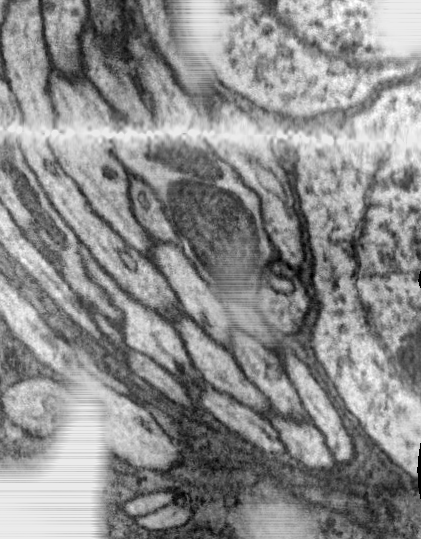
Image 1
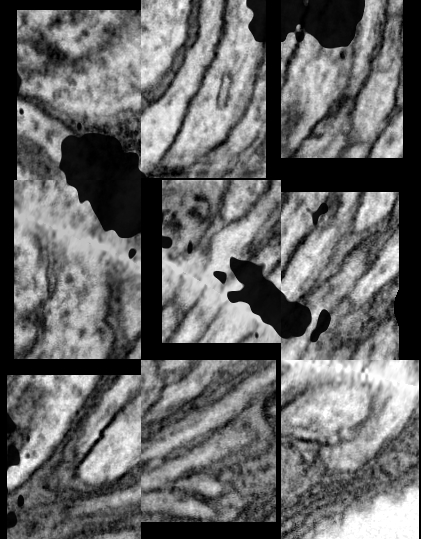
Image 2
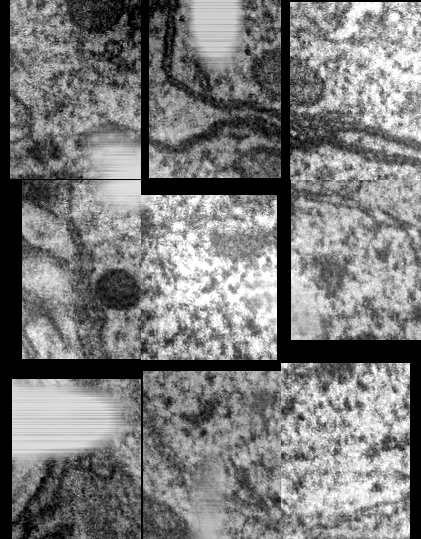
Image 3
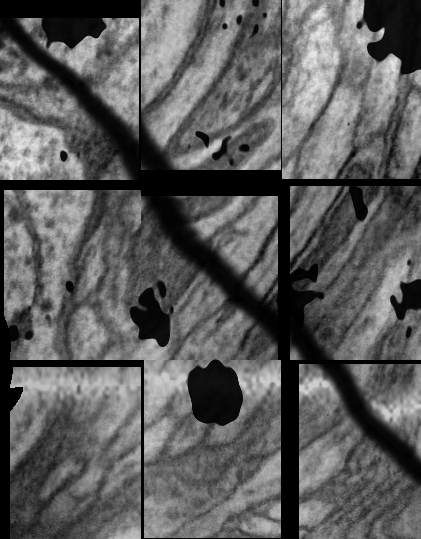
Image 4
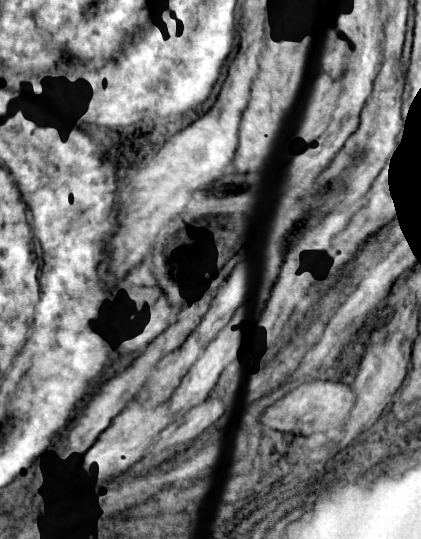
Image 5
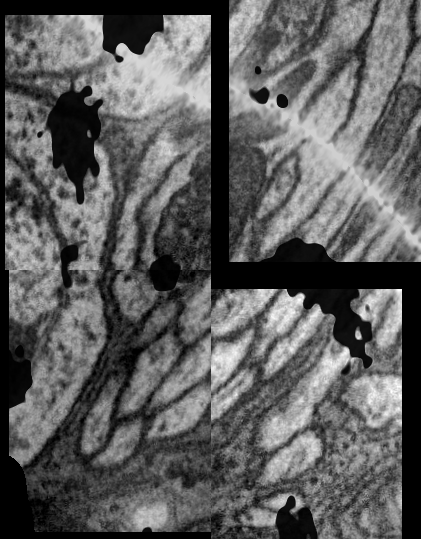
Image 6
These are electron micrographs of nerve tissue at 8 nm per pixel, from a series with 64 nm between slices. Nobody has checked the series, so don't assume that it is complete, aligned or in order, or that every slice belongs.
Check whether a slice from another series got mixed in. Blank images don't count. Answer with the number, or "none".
3

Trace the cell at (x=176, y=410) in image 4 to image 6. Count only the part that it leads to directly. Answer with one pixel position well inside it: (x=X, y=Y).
(x=226, y=357)

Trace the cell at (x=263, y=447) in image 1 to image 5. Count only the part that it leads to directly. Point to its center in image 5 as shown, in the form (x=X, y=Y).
(x=199, y=418)

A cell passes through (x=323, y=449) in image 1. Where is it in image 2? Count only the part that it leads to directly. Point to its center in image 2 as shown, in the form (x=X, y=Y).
(x=139, y=428)

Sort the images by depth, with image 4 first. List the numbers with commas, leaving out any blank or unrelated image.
4, 6, 1, 5, 2

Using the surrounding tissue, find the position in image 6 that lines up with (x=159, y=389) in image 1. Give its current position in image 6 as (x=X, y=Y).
(x=246, y=386)

